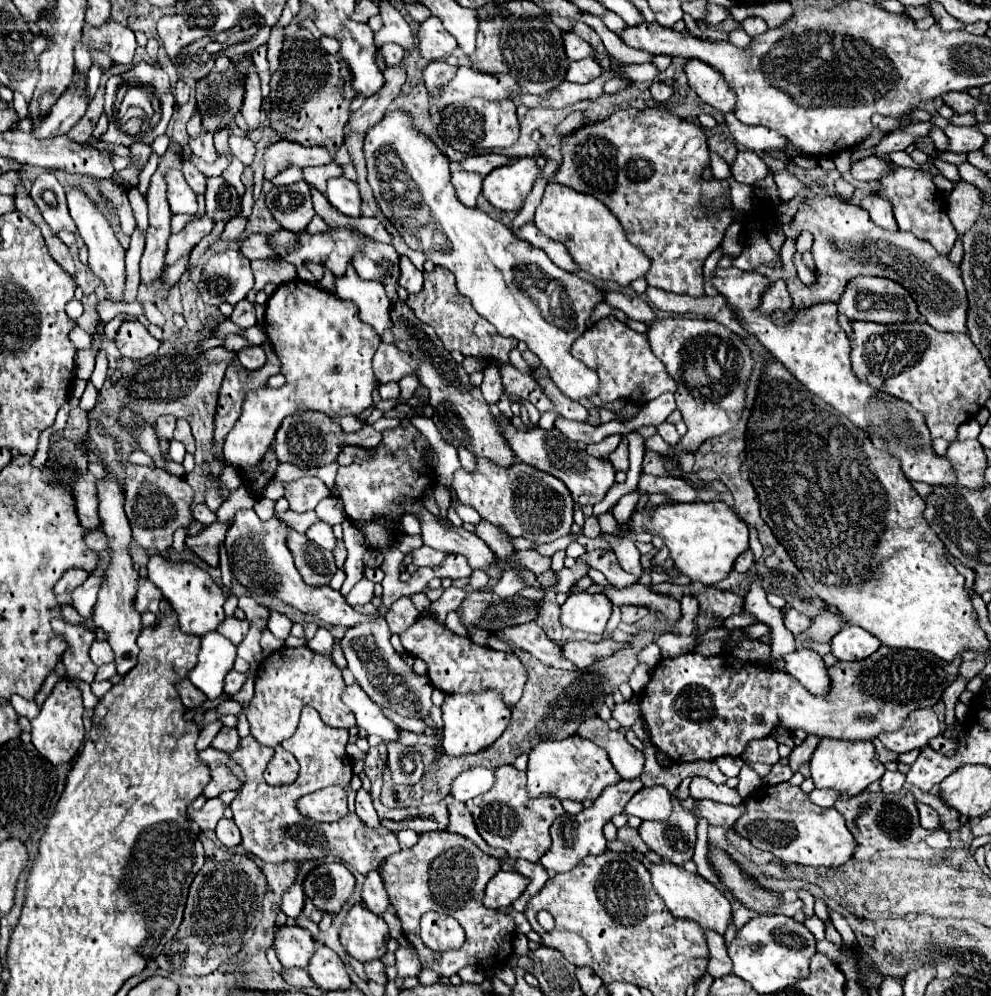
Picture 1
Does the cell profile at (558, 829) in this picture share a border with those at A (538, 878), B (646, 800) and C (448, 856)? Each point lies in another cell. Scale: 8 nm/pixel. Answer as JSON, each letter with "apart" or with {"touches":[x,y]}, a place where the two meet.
{"A":{"touches":[544,867]},"B":{"touches":[630,799]},"C":"apart"}

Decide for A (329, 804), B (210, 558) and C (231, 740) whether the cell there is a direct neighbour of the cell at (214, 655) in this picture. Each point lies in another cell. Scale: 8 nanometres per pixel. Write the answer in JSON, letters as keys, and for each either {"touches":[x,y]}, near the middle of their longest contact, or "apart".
{"A":"apart","B":"apart","C":"apart"}

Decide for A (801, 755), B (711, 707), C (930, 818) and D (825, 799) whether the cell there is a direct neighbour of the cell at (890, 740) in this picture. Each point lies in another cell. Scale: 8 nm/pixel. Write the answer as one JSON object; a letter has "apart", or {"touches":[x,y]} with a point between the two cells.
{"A":"apart","B":{"touches":[903,720]},"C":"apart","D":"apart"}

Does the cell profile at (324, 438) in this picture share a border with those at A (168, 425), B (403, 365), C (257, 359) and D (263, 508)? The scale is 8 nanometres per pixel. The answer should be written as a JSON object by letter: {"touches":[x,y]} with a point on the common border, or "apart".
{"A":"apart","B":"apart","C":"apart","D":"apart"}

